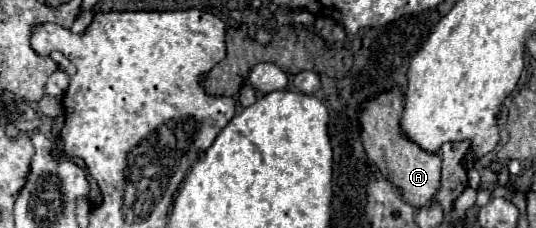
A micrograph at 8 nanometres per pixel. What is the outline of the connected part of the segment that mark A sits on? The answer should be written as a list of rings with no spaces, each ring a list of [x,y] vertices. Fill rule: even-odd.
[[[402,89],[386,91],[386,95],[378,95],[378,99],[364,103],[364,111],[360,113],[362,123],[362,143],[368,155],[370,165],[386,177],[394,189],[400,191],[404,203],[412,207],[430,207],[436,201],[436,193],[440,191],[440,155],[430,155],[420,147],[414,147],[398,127],[398,119],[402,115]]]

